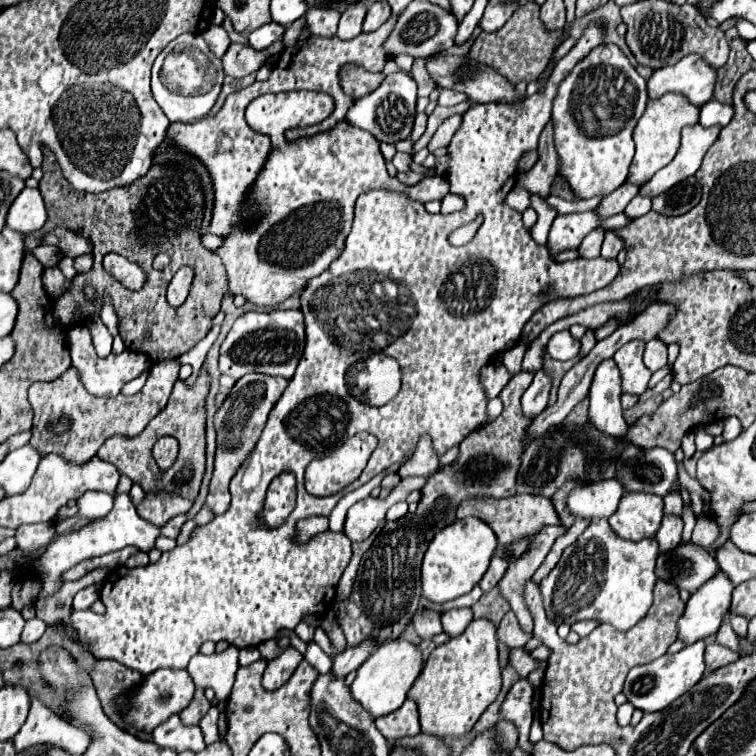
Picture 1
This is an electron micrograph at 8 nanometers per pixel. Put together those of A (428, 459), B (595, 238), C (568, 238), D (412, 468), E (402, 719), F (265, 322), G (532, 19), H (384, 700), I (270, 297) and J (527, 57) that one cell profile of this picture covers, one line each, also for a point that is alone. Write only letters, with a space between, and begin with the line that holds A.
A D
B
C
E
F
G J
H
I

